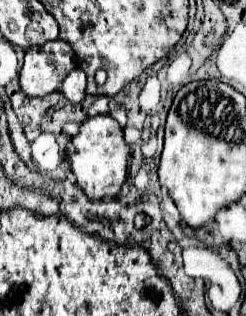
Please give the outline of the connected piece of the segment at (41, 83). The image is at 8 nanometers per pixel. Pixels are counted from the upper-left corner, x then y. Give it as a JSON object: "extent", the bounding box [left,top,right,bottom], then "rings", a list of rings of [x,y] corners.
{"extent":[20,39,76,97],"rings":[[[56,39],[42,47],[30,47],[20,69],[20,87],[28,97],[44,97],[60,91],[64,77],[76,67],[70,43]]]}

